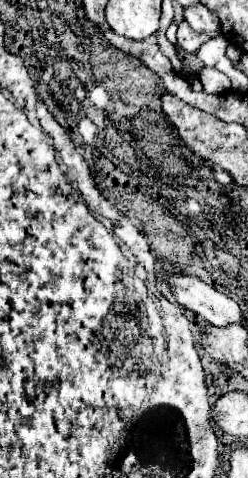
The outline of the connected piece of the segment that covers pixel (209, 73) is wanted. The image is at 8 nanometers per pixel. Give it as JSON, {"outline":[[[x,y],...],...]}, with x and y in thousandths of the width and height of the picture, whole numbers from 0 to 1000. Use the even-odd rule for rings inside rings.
{"outline":[[[815,140],[815,144],[798,144],[790,157],[831,195],[887,199],[903,190],[927,190],[927,165],[903,153],[879,153],[879,144],[863,144],[863,140]]]}

